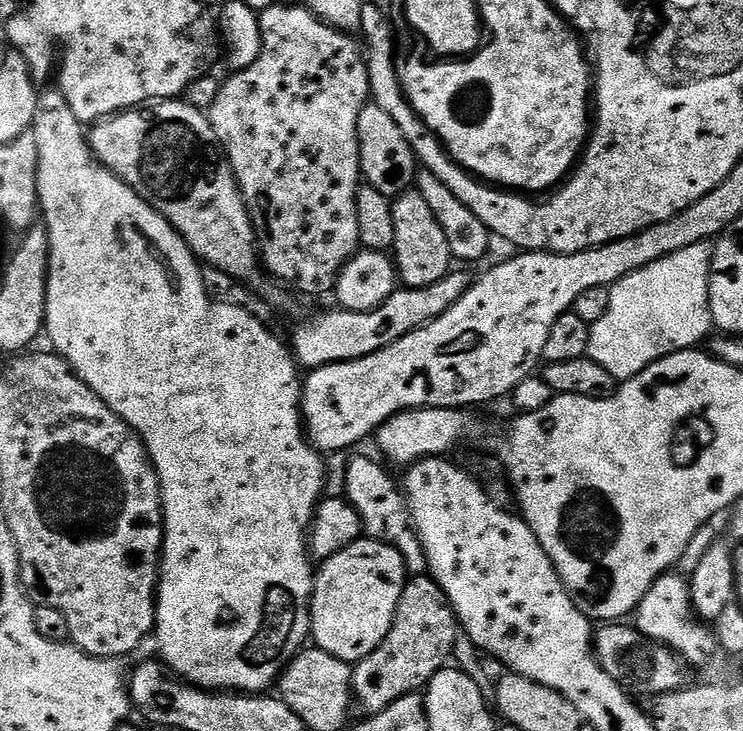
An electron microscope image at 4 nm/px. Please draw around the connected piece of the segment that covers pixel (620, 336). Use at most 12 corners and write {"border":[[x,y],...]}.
{"border":[[711,243],[610,288],[587,357],[618,382],[713,331]]}

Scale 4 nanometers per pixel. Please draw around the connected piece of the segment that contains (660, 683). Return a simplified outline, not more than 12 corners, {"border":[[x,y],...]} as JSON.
{"border":[[624,622],[595,629],[602,670],[637,697],[685,687],[667,644]]}

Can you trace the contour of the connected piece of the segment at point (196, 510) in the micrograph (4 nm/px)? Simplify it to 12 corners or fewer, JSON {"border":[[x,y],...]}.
{"border":[[41,91],[51,347],[140,435],[159,659],[309,643],[301,369]]}

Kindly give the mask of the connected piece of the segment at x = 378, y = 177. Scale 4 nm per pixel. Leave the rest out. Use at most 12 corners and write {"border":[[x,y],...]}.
{"border":[[382,106],[358,114],[365,185],[389,198],[416,183],[410,142]]}

